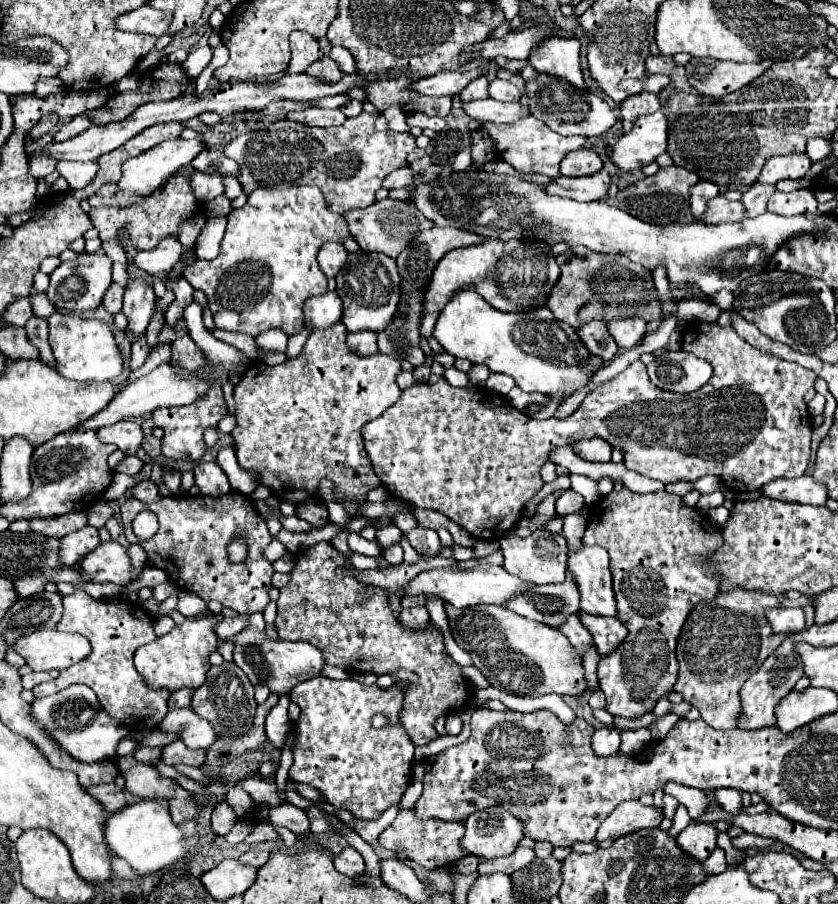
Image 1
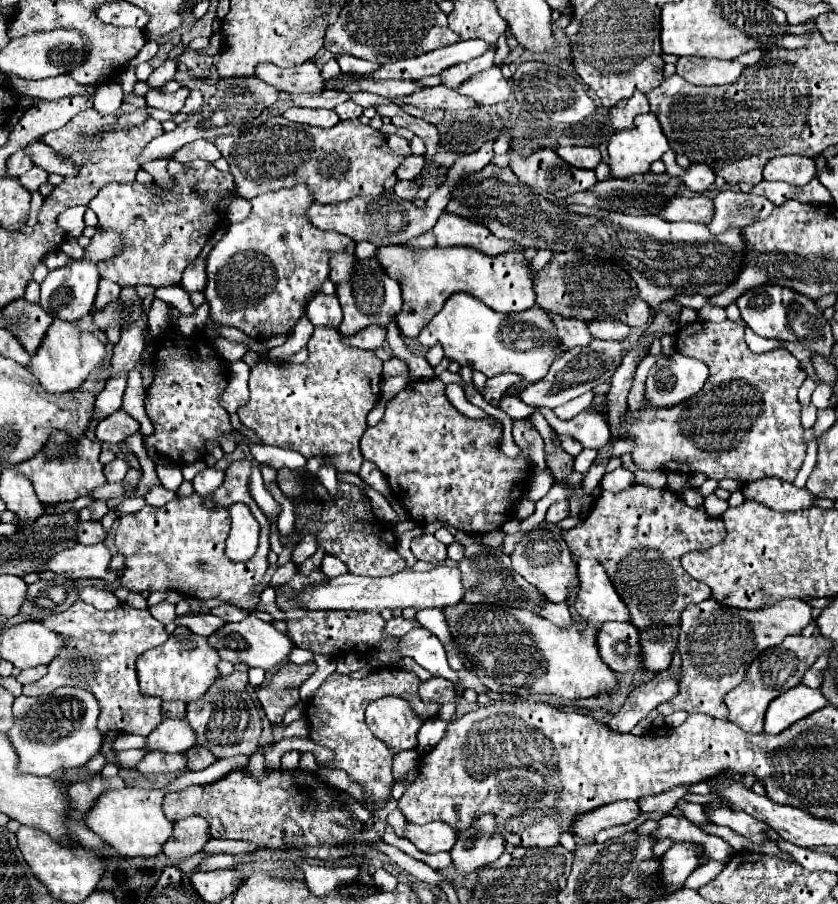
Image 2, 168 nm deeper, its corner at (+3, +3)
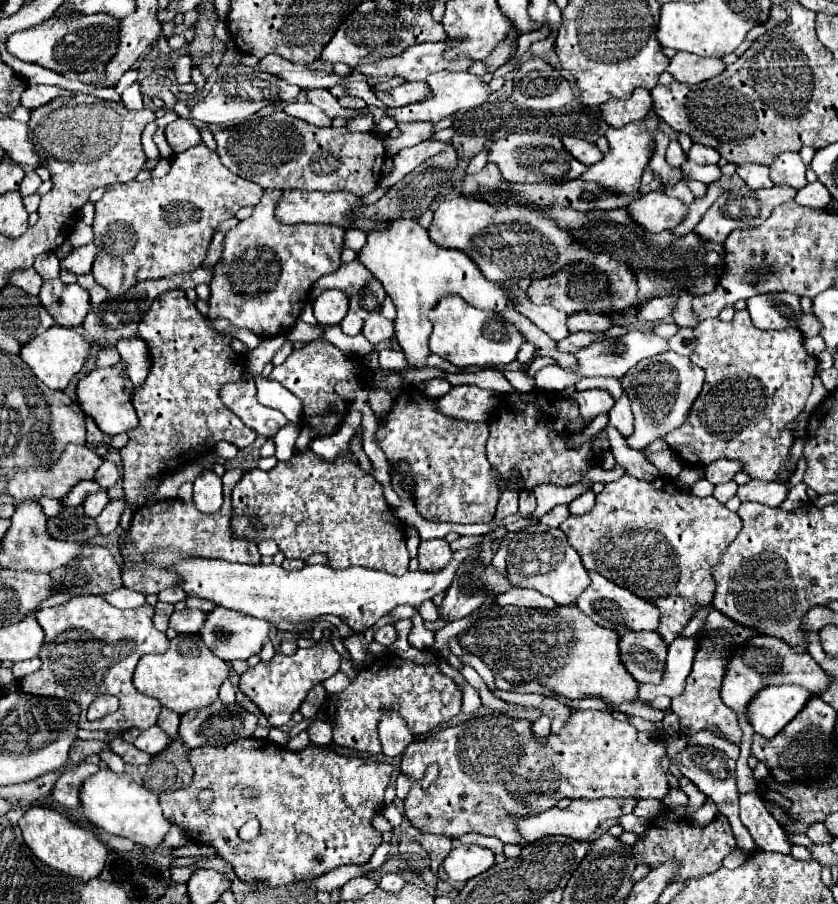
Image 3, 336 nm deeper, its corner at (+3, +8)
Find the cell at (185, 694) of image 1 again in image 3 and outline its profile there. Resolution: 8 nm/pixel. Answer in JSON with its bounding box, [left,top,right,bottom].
[158,707,180,737]

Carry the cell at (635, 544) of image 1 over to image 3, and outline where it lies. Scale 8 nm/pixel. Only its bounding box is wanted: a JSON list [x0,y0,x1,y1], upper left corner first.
[560,475,742,645]

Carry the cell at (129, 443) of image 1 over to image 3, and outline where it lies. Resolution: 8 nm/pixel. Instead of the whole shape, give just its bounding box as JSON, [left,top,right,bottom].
[76,361,138,437]

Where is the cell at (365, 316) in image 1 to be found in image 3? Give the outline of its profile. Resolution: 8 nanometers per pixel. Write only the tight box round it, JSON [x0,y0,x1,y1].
[340,279,386,335]

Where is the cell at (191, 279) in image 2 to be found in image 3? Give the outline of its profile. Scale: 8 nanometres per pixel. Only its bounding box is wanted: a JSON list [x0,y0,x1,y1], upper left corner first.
[202,217,238,269]

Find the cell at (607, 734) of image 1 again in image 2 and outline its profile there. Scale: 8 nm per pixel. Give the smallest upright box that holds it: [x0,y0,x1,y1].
[610,668,682,732]

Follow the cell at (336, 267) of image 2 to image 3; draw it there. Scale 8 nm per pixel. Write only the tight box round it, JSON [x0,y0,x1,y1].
[310,259,372,301]

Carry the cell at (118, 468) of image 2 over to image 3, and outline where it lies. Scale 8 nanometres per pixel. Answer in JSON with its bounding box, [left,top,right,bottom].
[94,461,120,489]

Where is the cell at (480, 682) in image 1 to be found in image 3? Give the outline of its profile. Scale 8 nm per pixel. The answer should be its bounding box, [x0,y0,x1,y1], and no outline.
[374,625,398,647]

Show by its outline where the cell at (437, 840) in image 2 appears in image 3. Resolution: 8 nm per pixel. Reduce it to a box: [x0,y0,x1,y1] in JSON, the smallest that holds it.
[416,831,452,874]

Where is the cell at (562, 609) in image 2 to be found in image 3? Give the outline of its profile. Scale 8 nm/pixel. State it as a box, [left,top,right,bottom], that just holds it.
[498,589,556,609]

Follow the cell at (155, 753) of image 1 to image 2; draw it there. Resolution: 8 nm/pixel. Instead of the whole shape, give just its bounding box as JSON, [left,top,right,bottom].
[148,720,196,752]

